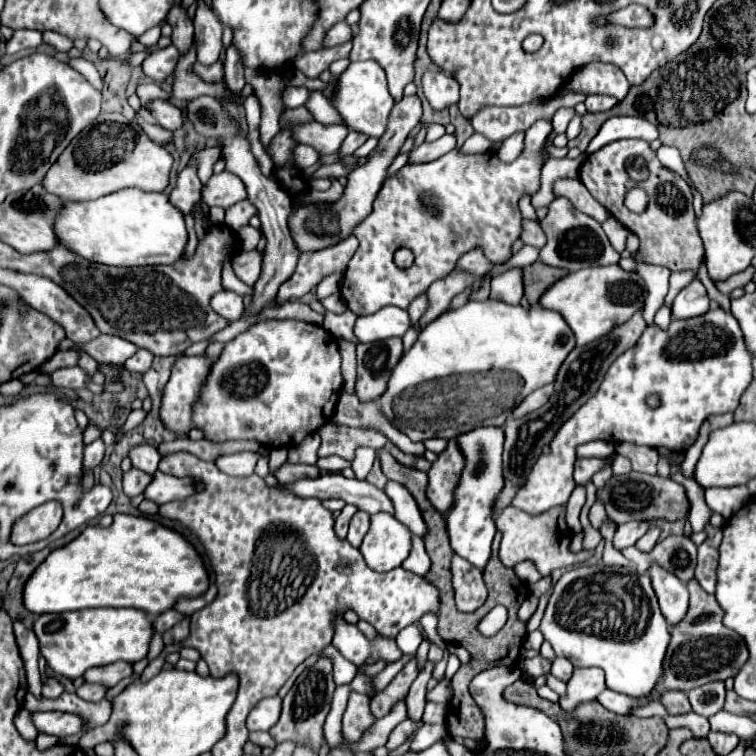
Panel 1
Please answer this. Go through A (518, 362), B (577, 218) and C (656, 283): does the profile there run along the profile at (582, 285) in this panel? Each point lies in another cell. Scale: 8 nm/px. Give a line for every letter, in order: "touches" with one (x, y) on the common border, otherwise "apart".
A: touches (562, 319)
B: touches (593, 266)
C: touches (640, 279)

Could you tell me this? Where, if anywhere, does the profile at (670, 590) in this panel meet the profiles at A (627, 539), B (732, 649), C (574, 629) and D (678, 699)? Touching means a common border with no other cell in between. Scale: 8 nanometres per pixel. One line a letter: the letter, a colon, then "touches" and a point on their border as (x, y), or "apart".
A: apart
B: touches (687, 609)
C: touches (657, 601)
D: apart

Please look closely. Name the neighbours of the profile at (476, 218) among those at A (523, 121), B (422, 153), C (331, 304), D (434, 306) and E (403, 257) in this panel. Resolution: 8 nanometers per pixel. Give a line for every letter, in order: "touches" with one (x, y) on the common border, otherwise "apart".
A: touches (536, 122)
B: touches (433, 159)
C: touches (343, 300)
D: touches (439, 279)
E: touches (410, 263)

